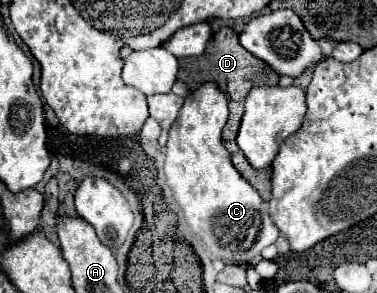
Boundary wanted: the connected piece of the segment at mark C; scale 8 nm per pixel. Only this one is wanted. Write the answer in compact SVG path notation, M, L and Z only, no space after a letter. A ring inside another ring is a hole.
M203 83L193 91L171 127L165 145L165 175L175 191L175 199L181 201L181 211L189 229L203 239L209 251L219 259L247 265L257 259L267 245L277 241L279 231L269 219L269 213L261 211L261 195L239 175L231 163L229 151L221 143L227 115L227 97L215 83Z

